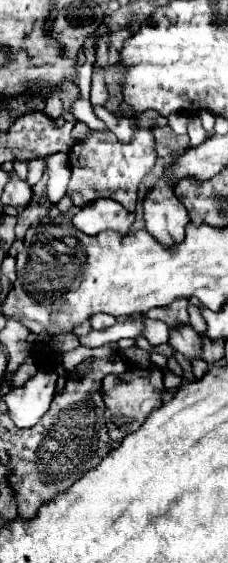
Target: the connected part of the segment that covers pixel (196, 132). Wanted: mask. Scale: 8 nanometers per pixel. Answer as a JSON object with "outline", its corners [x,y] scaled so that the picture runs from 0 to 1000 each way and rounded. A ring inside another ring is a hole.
{"outline":[[[842,206],[842,210],[825,213],[825,242],[833,242],[833,256],[842,256],[842,259],[868,259],[886,249],[912,245],[912,238],[904,238],[904,231],[886,227],[868,206]]]}

